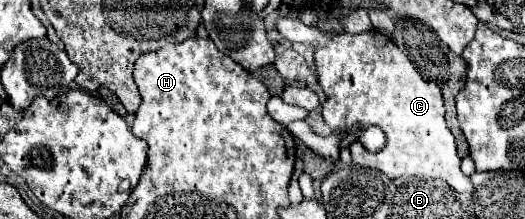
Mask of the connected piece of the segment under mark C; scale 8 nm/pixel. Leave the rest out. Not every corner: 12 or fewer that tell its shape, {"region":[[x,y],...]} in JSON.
{"region":[[277,31],[317,45],[323,119],[377,125],[349,149],[389,179],[447,179],[473,195],[439,85],[391,37]]}

